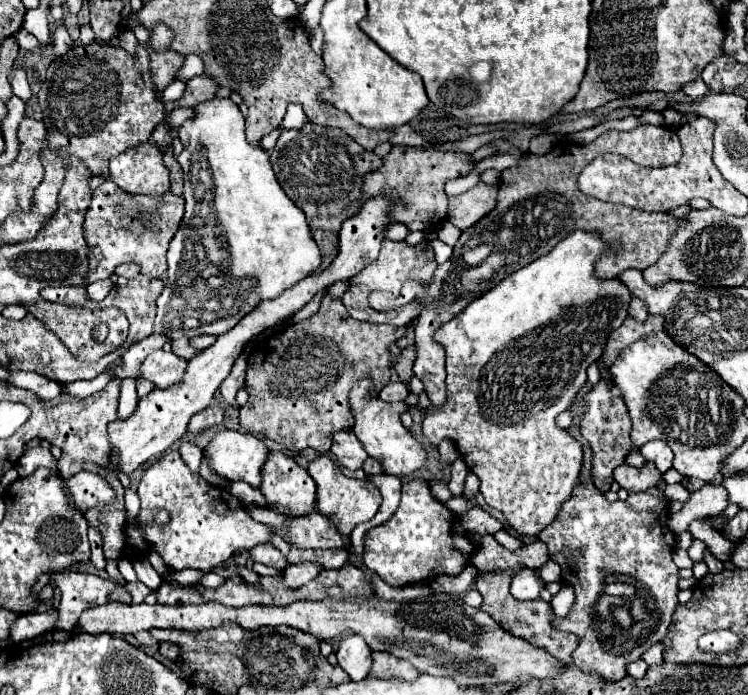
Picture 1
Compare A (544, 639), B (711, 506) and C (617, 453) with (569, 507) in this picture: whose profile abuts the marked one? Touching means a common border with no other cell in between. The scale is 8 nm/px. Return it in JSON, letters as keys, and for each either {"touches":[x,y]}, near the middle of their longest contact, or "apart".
{"A":{"touches":[568,632]},"B":{"touches":[669,526]},"C":{"touches":[596,488]}}

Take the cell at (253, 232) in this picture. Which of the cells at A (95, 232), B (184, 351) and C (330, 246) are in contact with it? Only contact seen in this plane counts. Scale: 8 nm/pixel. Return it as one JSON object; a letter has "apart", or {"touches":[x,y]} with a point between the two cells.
{"A":{"touches":[174,235]},"B":{"touches":[182,336]},"C":{"touches":[318,248]}}

